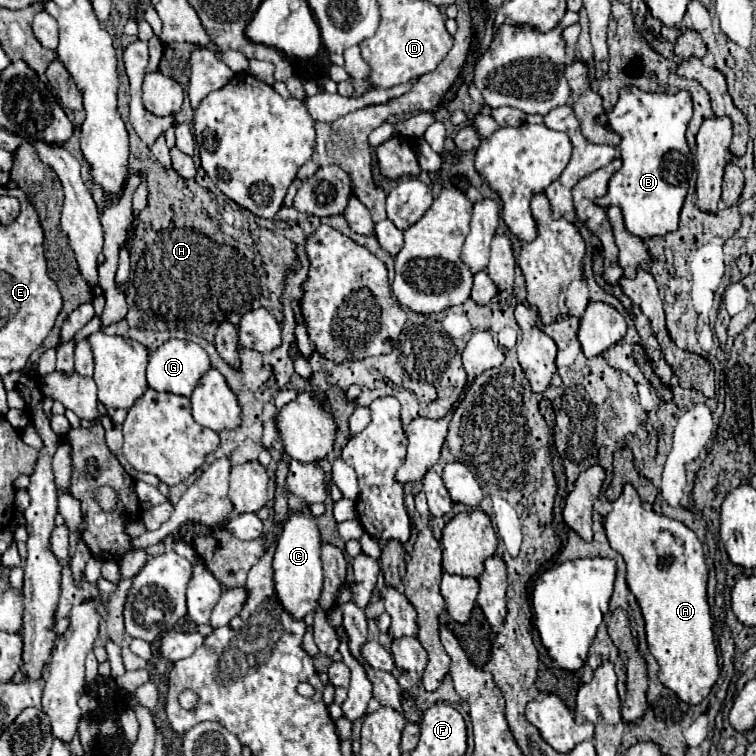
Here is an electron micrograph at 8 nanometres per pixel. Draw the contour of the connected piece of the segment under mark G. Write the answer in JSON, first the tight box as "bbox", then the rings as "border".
{"bbox":[146,340,212,396],"border":[[[168,340],[156,352],[150,354],[148,368],[146,368],[146,380],[148,380],[148,386],[156,392],[172,392],[180,396],[190,396],[196,388],[198,378],[210,366],[212,366],[210,358],[202,346],[194,342],[186,342],[186,340]]]}

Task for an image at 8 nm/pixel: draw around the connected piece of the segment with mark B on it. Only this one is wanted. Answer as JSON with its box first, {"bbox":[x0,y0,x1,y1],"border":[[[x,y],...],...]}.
{"bbox":[596,86,694,238],"border":[[[628,86],[620,90],[620,100],[614,110],[606,116],[606,126],[620,134],[620,150],[622,150],[622,168],[610,178],[608,194],[598,198],[596,204],[602,208],[618,206],[624,216],[624,228],[638,238],[654,238],[664,236],[668,232],[678,230],[678,216],[682,202],[688,192],[688,176],[692,176],[694,162],[692,152],[686,142],[686,128],[692,118],[692,100],[686,90],[678,94],[648,94],[636,86]]]}

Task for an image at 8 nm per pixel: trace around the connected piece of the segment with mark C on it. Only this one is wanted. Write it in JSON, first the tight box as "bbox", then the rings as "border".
{"bbox":[272,494,322,620],"border":[[[292,494],[288,498],[288,506],[292,510],[290,518],[284,524],[282,536],[276,542],[276,554],[272,562],[274,570],[274,588],[282,608],[296,620],[304,620],[306,614],[316,610],[320,592],[322,592],[322,562],[320,562],[320,532],[316,528],[314,518],[306,504],[302,504]]]}

